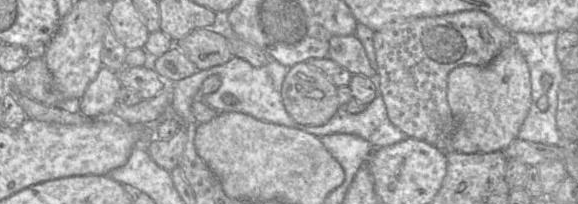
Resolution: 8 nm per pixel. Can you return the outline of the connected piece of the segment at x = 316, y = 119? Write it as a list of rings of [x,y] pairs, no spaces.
[[[306,62],[291,68],[282,84],[282,101],[287,113],[304,126],[322,126],[326,124],[340,108],[337,96],[338,87],[321,71]]]

